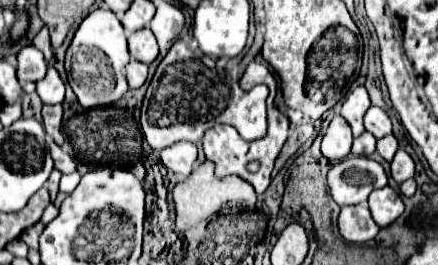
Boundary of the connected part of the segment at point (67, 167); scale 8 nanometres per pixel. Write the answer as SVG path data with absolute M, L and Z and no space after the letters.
M49 137L49 149L51 149L53 163L55 163L55 167L57 167L61 173L71 173L71 171L75 171L75 165L77 165L77 163L75 163L73 155L67 153L67 151L63 151L59 145L55 145L51 137Z

